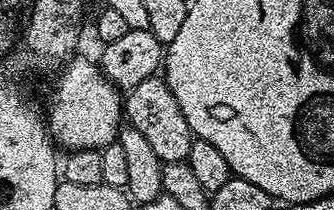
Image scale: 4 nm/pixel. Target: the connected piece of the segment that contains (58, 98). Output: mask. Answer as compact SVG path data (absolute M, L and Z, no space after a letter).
M76 56L63 67L46 109L48 133L57 147L69 150L100 150L117 141L122 129L122 94L100 72L99 65Z

